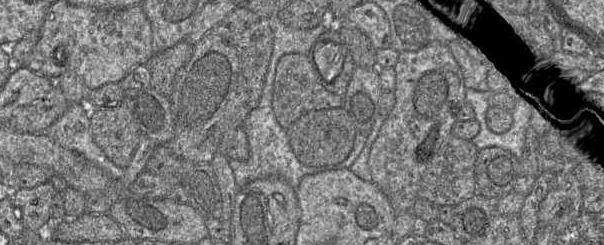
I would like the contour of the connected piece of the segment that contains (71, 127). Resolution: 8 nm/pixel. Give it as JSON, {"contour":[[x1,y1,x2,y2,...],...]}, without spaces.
{"contour":[[89,97,77,104,69,104,45,134,62,147,72,150,105,171,111,179,124,175,125,169,115,165,93,139,90,122,96,108]]}

